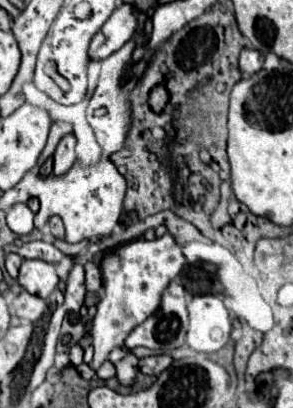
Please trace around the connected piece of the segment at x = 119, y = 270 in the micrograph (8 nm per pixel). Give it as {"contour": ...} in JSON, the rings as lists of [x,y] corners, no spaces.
{"contour":[[[165,233],[157,239],[135,239],[129,243],[123,243],[109,251],[101,261],[101,277],[103,277],[103,293],[97,303],[97,313],[93,317],[91,325],[91,339],[95,347],[93,355],[93,369],[99,369],[99,365],[107,359],[111,349],[123,345],[127,335],[141,325],[155,309],[161,305],[163,289],[179,277],[179,273],[185,267],[185,255],[177,243],[177,239],[171,233]]]}

